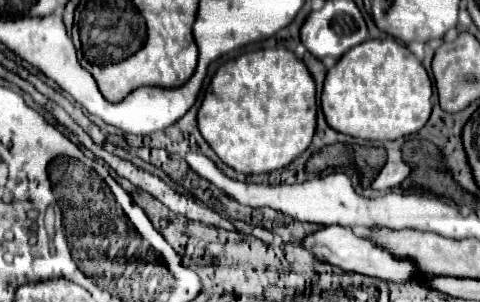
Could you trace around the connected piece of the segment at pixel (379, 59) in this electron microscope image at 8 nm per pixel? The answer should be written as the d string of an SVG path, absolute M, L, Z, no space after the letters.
M394 38L366 40L364 44L346 52L336 66L328 70L322 90L322 112L326 122L342 134L362 140L396 140L424 128L432 114L432 80L428 78L422 62Z

